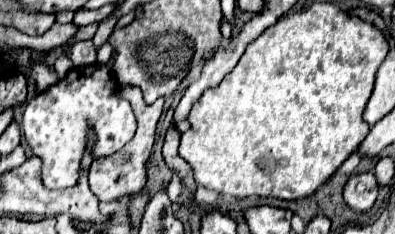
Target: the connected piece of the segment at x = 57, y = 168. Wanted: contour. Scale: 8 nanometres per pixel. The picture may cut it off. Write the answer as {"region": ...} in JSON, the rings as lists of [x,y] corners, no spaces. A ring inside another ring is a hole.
{"region":[[[92,64],[72,68],[62,80],[26,104],[22,132],[32,154],[42,160],[40,180],[46,188],[70,188],[78,182],[80,164],[90,142],[88,130],[94,130],[96,134],[96,144],[92,148],[94,160],[118,152],[132,140],[136,132],[136,118],[130,102],[120,98],[118,92],[120,84],[116,82],[114,70],[108,64]]]}

